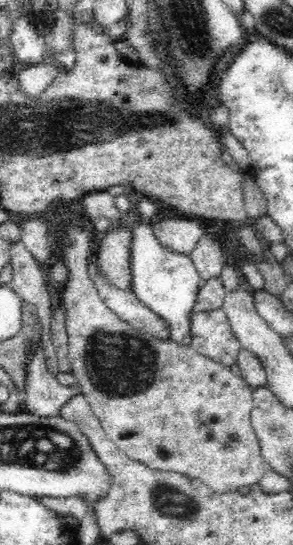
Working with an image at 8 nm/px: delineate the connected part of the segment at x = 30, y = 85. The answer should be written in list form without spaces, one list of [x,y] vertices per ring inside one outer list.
[[[41,63],[41,65],[29,65],[21,75],[19,75],[19,91],[25,93],[27,97],[39,97],[49,85],[55,81],[55,77],[63,71],[61,65],[57,63]]]

